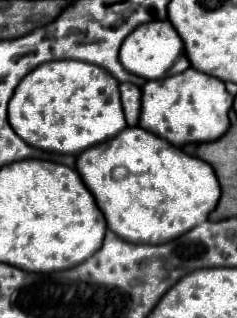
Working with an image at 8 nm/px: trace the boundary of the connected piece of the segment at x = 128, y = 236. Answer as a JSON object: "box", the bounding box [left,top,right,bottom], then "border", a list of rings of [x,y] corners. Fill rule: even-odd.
{"box":[75,126,221,244],"border":[[[127,126],[115,138],[81,152],[75,166],[85,186],[93,192],[109,230],[131,244],[165,244],[179,238],[181,234],[189,232],[189,228],[205,222],[221,198],[219,180],[207,162],[187,156],[167,140],[151,136],[151,132],[143,132],[139,126]]]}

